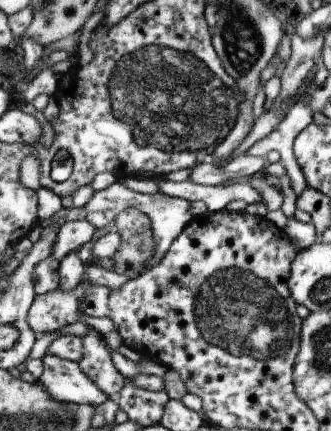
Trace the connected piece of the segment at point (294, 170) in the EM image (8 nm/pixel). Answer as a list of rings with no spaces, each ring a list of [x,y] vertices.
[[[298,97],[295,104],[290,107],[281,123],[277,125],[275,131],[258,141],[246,152],[248,156],[267,157],[269,151],[277,151],[280,156],[279,160],[283,164],[289,179],[291,179],[291,187],[295,191],[295,195],[299,195],[305,189],[305,180],[299,163],[294,153],[295,140],[299,137],[299,133],[311,123],[311,109],[307,105],[307,101]]]

